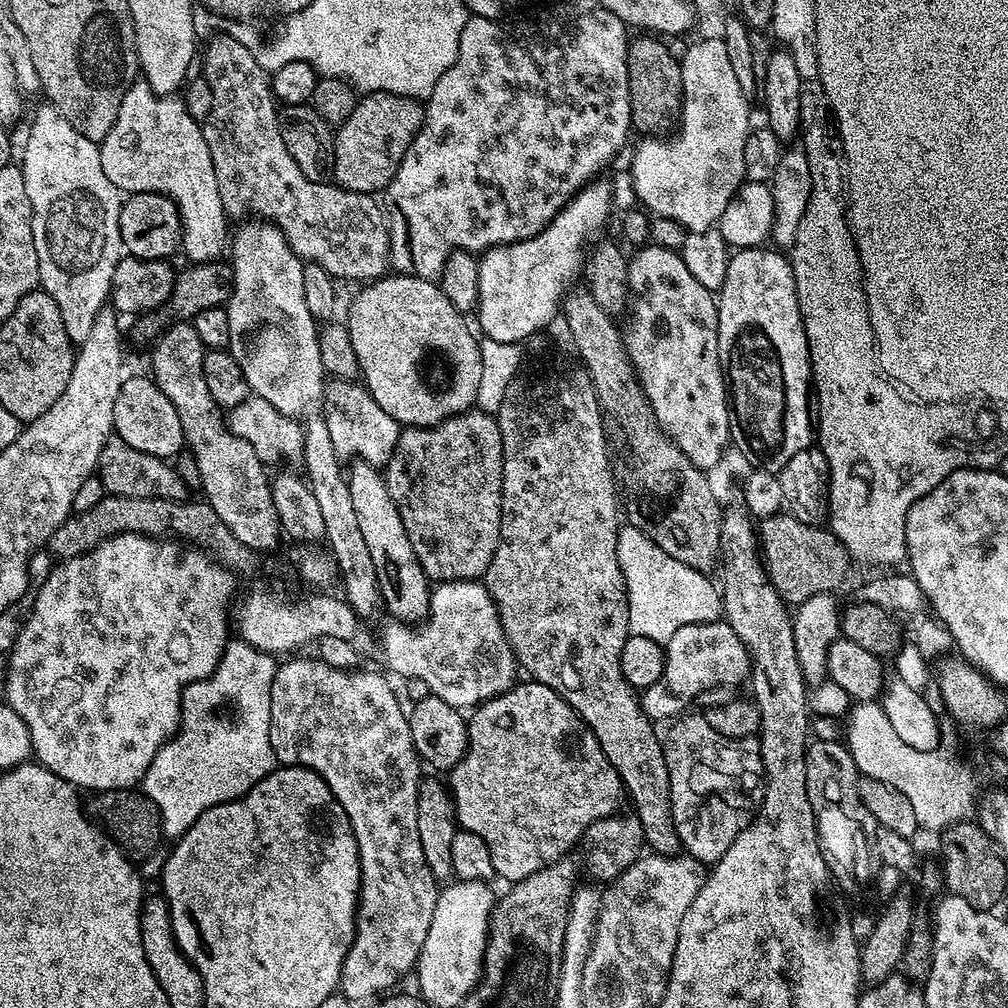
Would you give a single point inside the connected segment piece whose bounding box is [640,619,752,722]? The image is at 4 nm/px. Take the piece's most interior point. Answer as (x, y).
(699, 657)

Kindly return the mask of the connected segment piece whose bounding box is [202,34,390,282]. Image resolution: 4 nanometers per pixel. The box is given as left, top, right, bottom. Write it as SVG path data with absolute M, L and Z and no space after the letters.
M217 34L207 41L205 50L202 52L202 60L204 56L204 68L202 74L206 78L206 82L210 82L210 90L214 93L214 106L210 110L206 123L203 125L204 137L210 146L210 162L214 162L214 178L218 178L218 194L222 194L222 206L229 217L244 216L240 218L248 218L253 214L263 214L271 223L277 224L282 230L282 234L288 239L288 244L294 250L294 254L298 254L300 259L310 263L317 264L323 270L337 281L341 280L360 280L359 282L371 282L380 279L390 268L390 234L388 233L388 218L385 209L382 207L375 195L366 192L351 192L345 188L341 188L335 182L308 181L302 170L298 168L298 163L294 162L294 158L290 156L290 152L283 142L282 130L280 129L280 117L278 115L278 101L272 94L272 81L269 73L264 71L262 66L258 66L256 61L256 53L251 47L247 48L240 40L235 40L232 36L223 36Z

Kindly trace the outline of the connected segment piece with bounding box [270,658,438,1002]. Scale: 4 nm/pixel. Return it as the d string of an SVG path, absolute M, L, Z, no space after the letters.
M296 658L285 659L288 661L277 667L272 683L270 746L281 765L313 768L346 810L346 818L350 818L360 859L360 899L356 902L356 937L346 962L342 962L339 991L347 1000L359 1002L395 989L392 987L415 969L430 930L430 918L434 918L438 881L426 866L426 854L422 854L422 841L418 839L422 761L411 740L405 705L400 705L401 697L396 697L383 671L335 668L319 658L292 659Z

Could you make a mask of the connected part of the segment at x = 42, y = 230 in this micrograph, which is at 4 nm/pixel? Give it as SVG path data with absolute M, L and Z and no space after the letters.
M47 102L41 104L41 108L36 112L36 117L32 120L32 125L28 128L28 141L24 144L24 160L22 159L24 177L26 178L26 194L30 197L30 208L32 210L34 249L37 250L38 270L40 271L39 287L46 294L50 294L50 298L54 298L54 302L62 314L66 334L71 338L73 345L79 346L86 342L86 338L90 338L90 330L94 327L94 318L98 318L98 314L106 306L106 301L111 297L114 270L124 252L124 243L120 233L122 193L119 188L114 186L114 182L110 182L110 178L106 178L106 170L102 170L99 143L90 138L85 138L83 134L78 134L78 130L74 130L74 126L70 126L70 122L66 122L66 118L62 118L62 114L55 106Z

